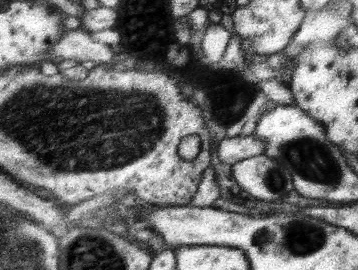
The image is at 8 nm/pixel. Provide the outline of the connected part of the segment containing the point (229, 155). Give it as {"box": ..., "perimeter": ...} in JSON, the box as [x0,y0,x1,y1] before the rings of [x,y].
{"box":[218,134,265,166],"perimeter":[[[254,134],[245,137],[238,135],[232,139],[225,138],[218,145],[219,161],[231,166],[242,159],[261,155],[265,151],[265,142]]]}

